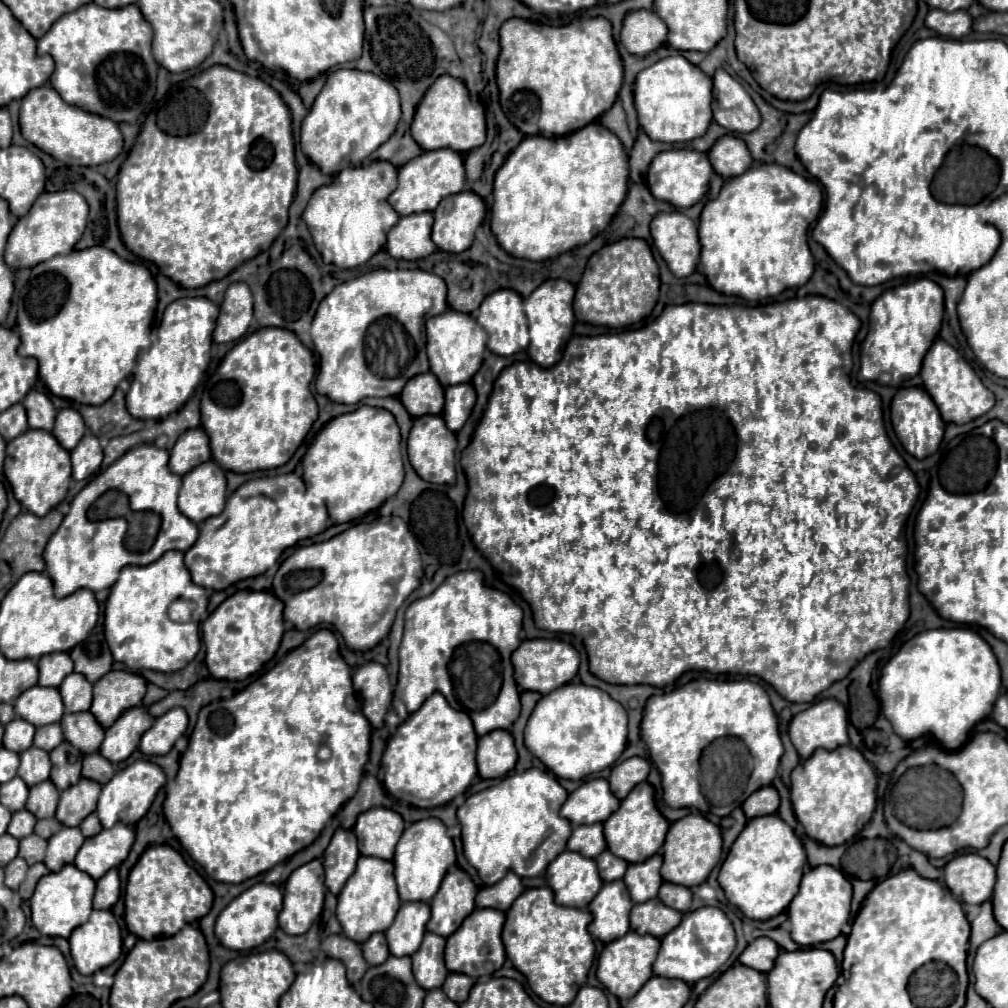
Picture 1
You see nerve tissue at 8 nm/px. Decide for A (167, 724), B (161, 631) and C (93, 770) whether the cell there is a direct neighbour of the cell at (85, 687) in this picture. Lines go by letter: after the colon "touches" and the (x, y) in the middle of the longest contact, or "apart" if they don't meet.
A: apart
B: apart
C: apart

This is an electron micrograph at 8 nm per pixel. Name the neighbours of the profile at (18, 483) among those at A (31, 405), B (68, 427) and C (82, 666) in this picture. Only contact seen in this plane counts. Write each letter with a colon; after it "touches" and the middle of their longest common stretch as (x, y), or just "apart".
A: touches (39, 429)
B: touches (58, 441)
C: apart

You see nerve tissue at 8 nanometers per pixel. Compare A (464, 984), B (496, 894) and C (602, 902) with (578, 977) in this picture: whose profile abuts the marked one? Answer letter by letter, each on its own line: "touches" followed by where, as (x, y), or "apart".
A: apart
B: touches (515, 900)
C: touches (589, 923)

